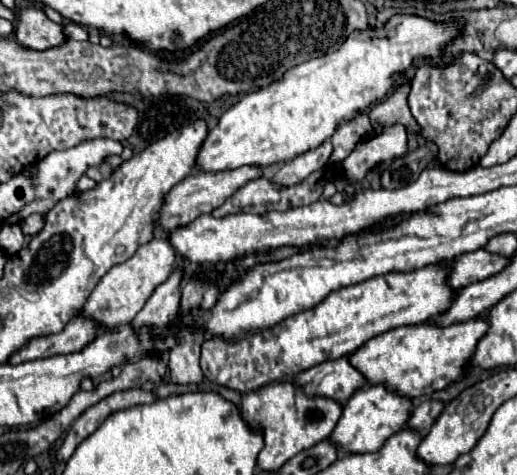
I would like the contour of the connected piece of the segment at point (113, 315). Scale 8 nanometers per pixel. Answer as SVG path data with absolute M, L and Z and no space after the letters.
M154 237L152 241L140 245L138 251L132 255L132 259L112 267L112 271L108 271L100 279L100 283L96 285L96 289L92 291L92 295L88 297L88 301L82 309L84 315L96 319L100 325L104 325L108 329L118 329L118 327L130 325L132 319L138 315L138 311L148 301L148 297L152 295L152 291L172 275L174 267L176 267L174 247L170 245L170 241L166 237Z

